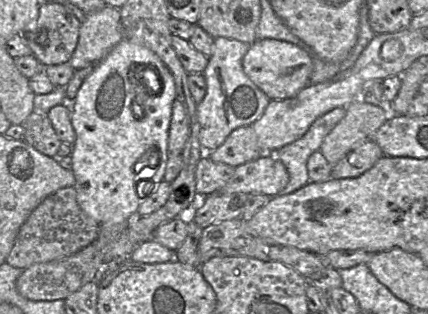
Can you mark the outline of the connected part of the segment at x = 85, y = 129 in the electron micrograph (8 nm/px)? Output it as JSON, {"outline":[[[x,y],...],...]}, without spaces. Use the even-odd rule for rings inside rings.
{"outline":[[[121,40],[108,54],[107,56],[97,63],[94,66],[93,72],[84,80],[82,83],[76,98],[71,101],[70,110],[71,110],[71,123],[75,130],[75,142],[73,144],[73,151],[71,154],[72,158],[72,172],[75,176],[75,185],[74,188],[77,192],[77,202],[81,209],[90,217],[95,219],[99,225],[100,224],[117,224],[123,223],[126,221],[132,221],[135,217],[138,216],[137,211],[138,208],[143,201],[143,197],[146,198],[151,194],[152,188],[149,192],[145,192],[143,194],[142,189],[149,190],[145,188],[143,185],[140,188],[139,181],[143,178],[150,179],[145,184],[154,185],[160,183],[164,180],[164,175],[166,171],[166,165],[168,161],[168,138],[169,138],[169,127],[172,116],[172,105],[173,102],[177,99],[176,94],[176,86],[174,77],[169,70],[169,68],[165,65],[165,63],[159,58],[159,56],[151,51],[150,49],[143,47],[141,45],[128,42],[127,40]],[[137,66],[140,68],[141,75],[146,79],[148,85],[150,86],[151,92],[146,90],[146,88],[141,84],[136,84],[131,77],[131,69]]]}

